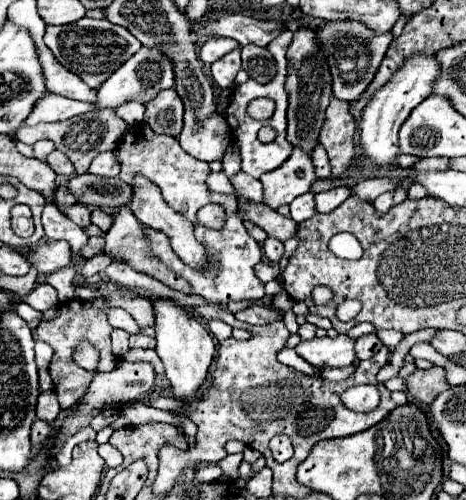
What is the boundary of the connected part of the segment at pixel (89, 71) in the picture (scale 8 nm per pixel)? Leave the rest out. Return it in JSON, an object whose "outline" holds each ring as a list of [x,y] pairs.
{"outline":[[[83,17],[71,25],[47,27],[45,45],[51,49],[51,53],[63,67],[79,75],[93,89],[99,89],[111,73],[115,73],[133,53],[141,49],[141,43],[127,29],[111,25],[107,19],[97,21],[89,17]]]}

